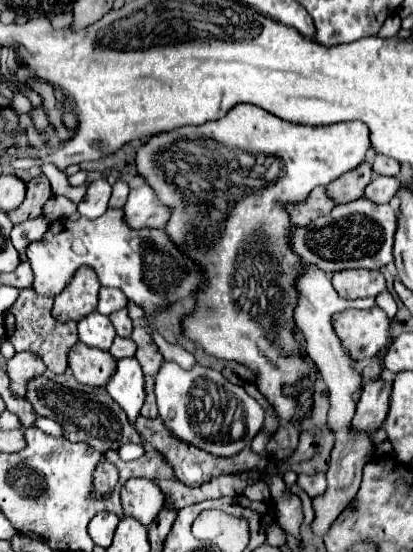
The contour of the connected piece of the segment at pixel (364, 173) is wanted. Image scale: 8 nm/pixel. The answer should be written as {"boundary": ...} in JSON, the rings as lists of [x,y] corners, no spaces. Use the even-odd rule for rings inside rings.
{"boundary":[[[363,162],[353,172],[343,174],[339,180],[331,182],[327,186],[327,196],[331,196],[331,200],[335,204],[353,202],[353,200],[357,200],[357,198],[363,196],[363,190],[365,190],[365,186],[369,182],[371,182],[371,164]]]}

